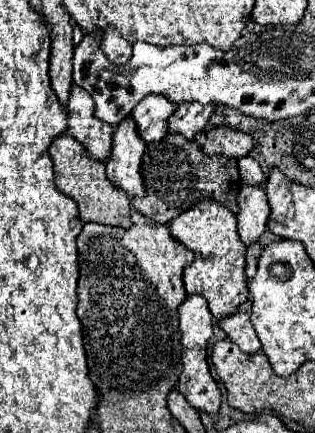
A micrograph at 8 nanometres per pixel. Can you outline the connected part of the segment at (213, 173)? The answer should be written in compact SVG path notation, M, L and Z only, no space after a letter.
M165 135L163 141L147 145L141 171L147 195L143 199L133 199L133 207L155 223L167 225L179 213L191 209L203 199L215 199L237 215L237 193L241 189L237 159L221 155L207 157L199 149L197 141L183 139L183 135Z

